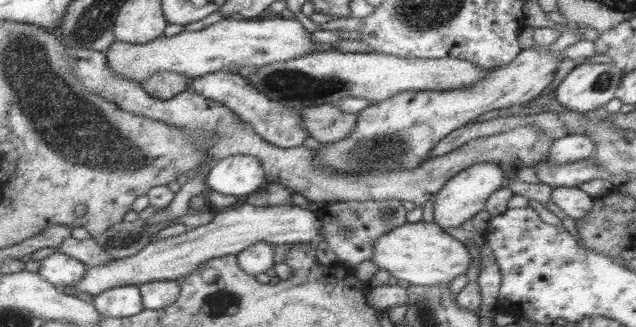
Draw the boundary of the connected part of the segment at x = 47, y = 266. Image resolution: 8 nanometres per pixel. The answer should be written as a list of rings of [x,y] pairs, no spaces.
[[[60,250],[43,258],[40,262],[38,274],[58,288],[75,286],[84,278],[87,271],[87,266],[83,262]]]

